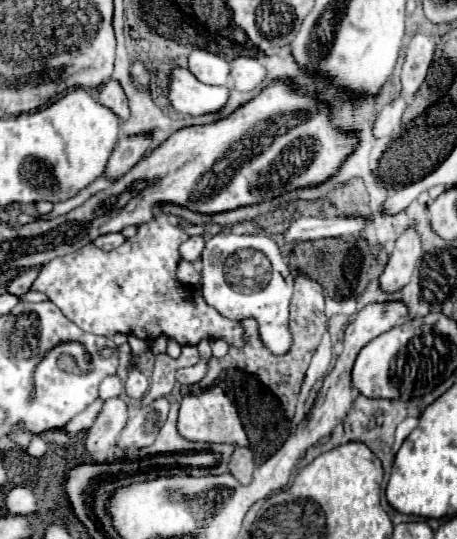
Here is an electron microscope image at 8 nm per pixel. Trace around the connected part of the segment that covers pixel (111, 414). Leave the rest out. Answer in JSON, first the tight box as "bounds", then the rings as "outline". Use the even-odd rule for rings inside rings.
{"bounds":[86,397,128,463],"outline":[[[114,397],[106,399],[104,407],[90,427],[86,437],[86,451],[92,463],[110,463],[116,459],[116,439],[128,421],[128,405]]]}

